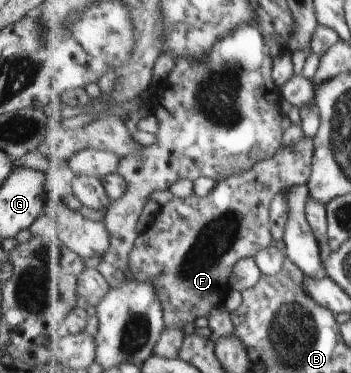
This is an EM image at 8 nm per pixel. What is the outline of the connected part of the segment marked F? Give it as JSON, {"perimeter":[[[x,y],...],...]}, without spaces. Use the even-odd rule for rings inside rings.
{"perimeter":[[[304,136],[300,142],[293,146],[282,146],[282,150],[272,159],[262,160],[261,162],[258,162],[253,169],[246,170],[245,172],[229,177],[227,180],[220,181],[219,186],[208,197],[200,197],[195,194],[188,198],[175,197],[169,204],[163,206],[161,212],[158,214],[158,220],[155,220],[154,224],[138,238],[134,251],[131,253],[129,264],[137,279],[150,282],[151,285],[158,290],[165,307],[167,327],[177,327],[184,331],[184,326],[186,326],[186,324],[190,324],[190,322],[194,323],[198,318],[209,318],[213,311],[225,303],[226,295],[231,292],[230,285],[232,284],[234,268],[237,263],[247,257],[255,258],[263,249],[269,248],[271,246],[270,244],[272,244],[272,240],[274,240],[270,212],[276,207],[277,196],[288,190],[288,188],[309,185],[310,180],[313,177],[316,150],[317,145],[315,144],[315,138],[307,138]]]}

